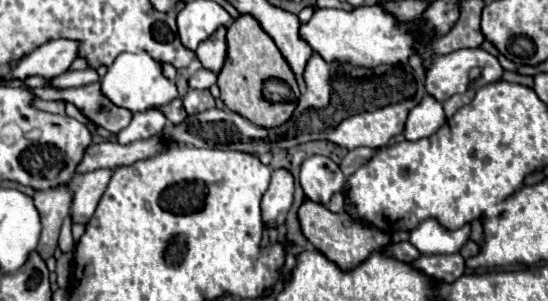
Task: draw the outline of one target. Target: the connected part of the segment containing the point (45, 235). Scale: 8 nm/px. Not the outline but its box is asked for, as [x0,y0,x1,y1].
[34,185,72,259]

